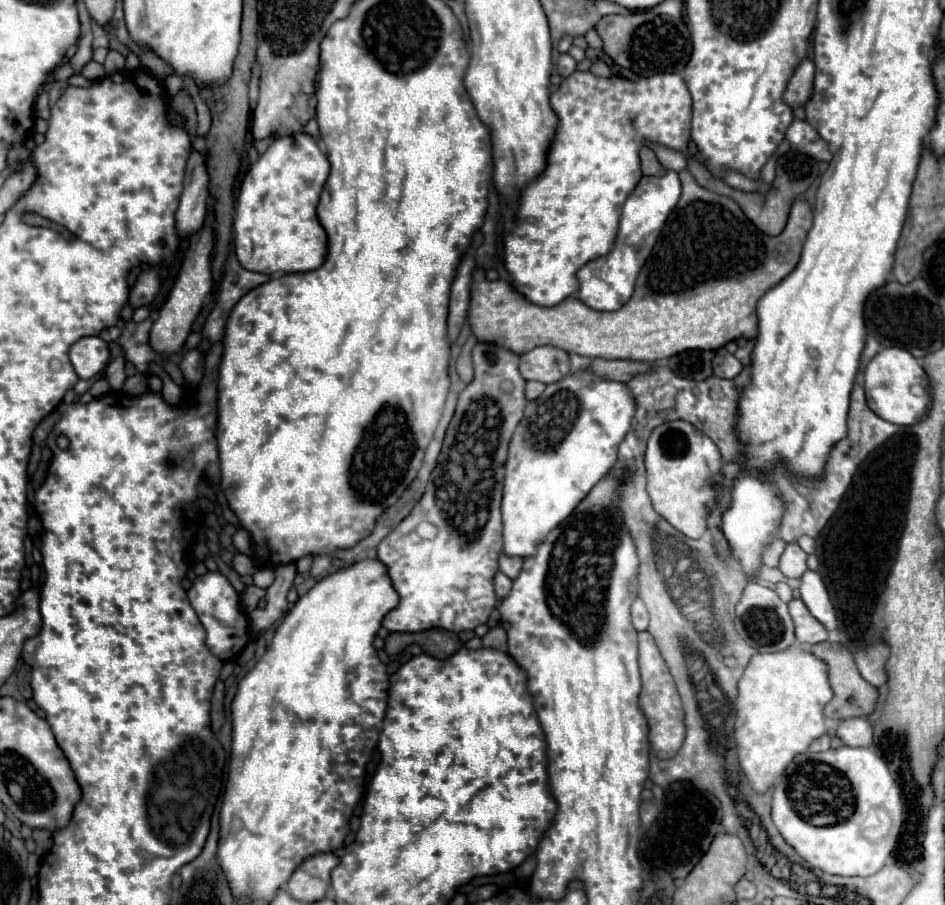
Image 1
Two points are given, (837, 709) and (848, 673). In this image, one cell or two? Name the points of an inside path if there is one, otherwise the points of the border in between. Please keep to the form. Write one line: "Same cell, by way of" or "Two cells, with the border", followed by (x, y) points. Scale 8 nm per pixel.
Same cell, by way of (845, 691)

